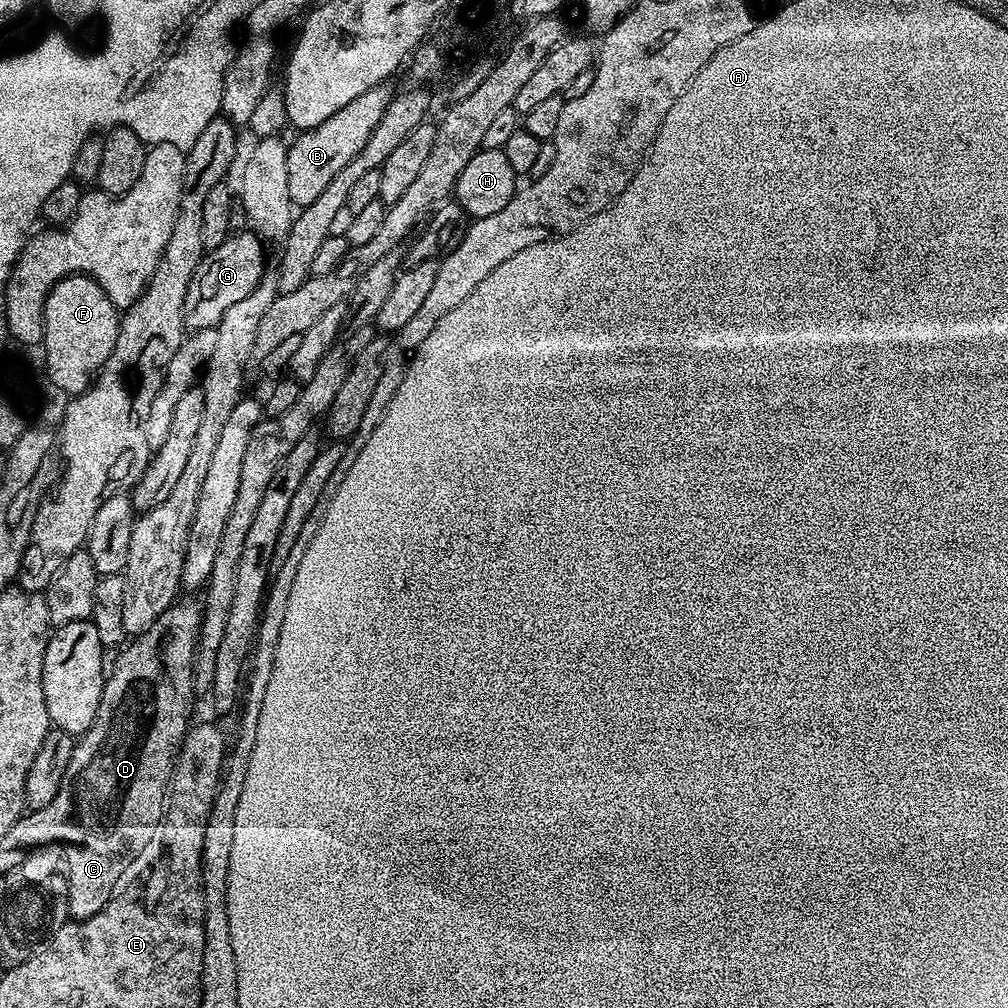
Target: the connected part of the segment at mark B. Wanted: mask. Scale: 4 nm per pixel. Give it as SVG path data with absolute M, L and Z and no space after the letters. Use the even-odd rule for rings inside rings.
M387 83L376 84L366 94L360 94L354 98L354 102L348 102L338 110L338 114L330 114L326 122L322 122L316 128L301 131L296 141L288 144L288 173L290 174L290 198L293 205L303 206L314 202L326 186L330 186L330 178L366 146L366 140L370 134L374 134L374 128L378 122L382 122L382 114L386 114L386 106L390 106L394 92L388 89Z

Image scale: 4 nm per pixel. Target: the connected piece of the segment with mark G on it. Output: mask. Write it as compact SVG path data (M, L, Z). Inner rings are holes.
M245 230L229 235L222 246L205 251L186 290L185 329L215 328L230 306L238 306L238 302L242 302L242 298L246 298L246 294L258 286L266 271L263 246L261 237L251 230Z

